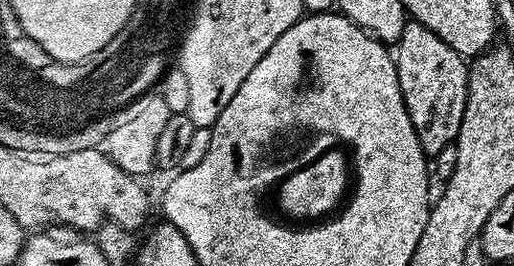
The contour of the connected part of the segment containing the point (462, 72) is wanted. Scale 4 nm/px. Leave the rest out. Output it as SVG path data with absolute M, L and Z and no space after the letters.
M409 19L403 27L403 35L395 43L395 60L399 75L399 91L407 107L407 115L415 127L415 135L423 147L426 158L436 159L443 147L454 144L463 123L463 111L467 107L469 65L435 31L423 27L423 23Z

